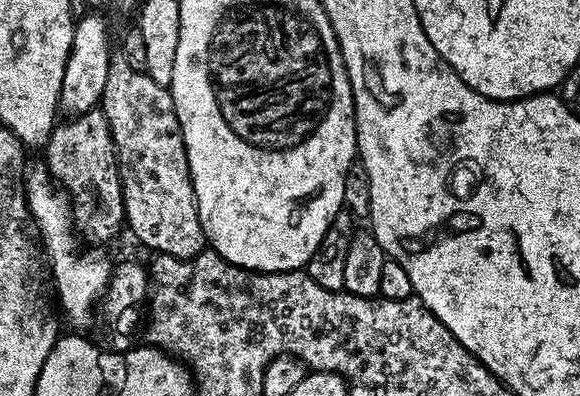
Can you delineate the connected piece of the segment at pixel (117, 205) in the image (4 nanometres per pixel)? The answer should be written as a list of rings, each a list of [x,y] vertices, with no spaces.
[[[95,107],[86,113],[62,120],[55,124],[49,139],[46,140],[44,168],[68,194],[77,232],[83,233],[92,244],[102,245],[124,229],[126,215],[118,160],[108,119],[102,114],[101,108]]]

